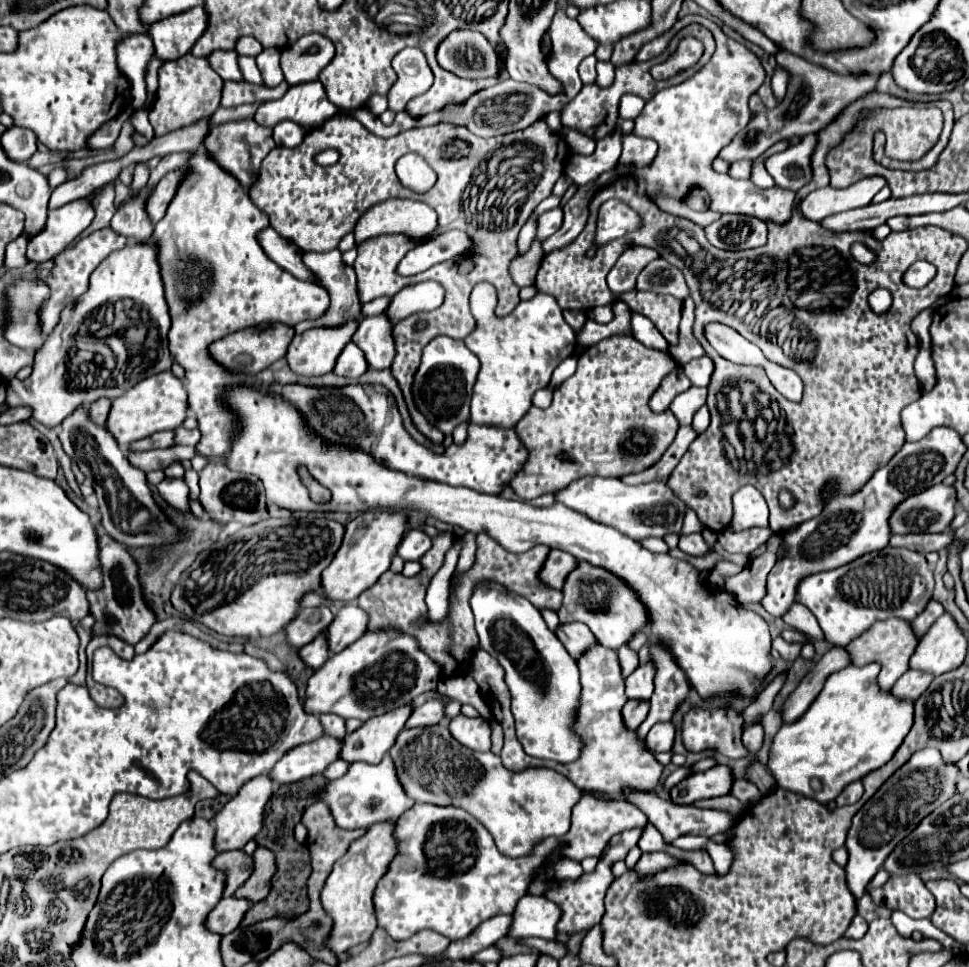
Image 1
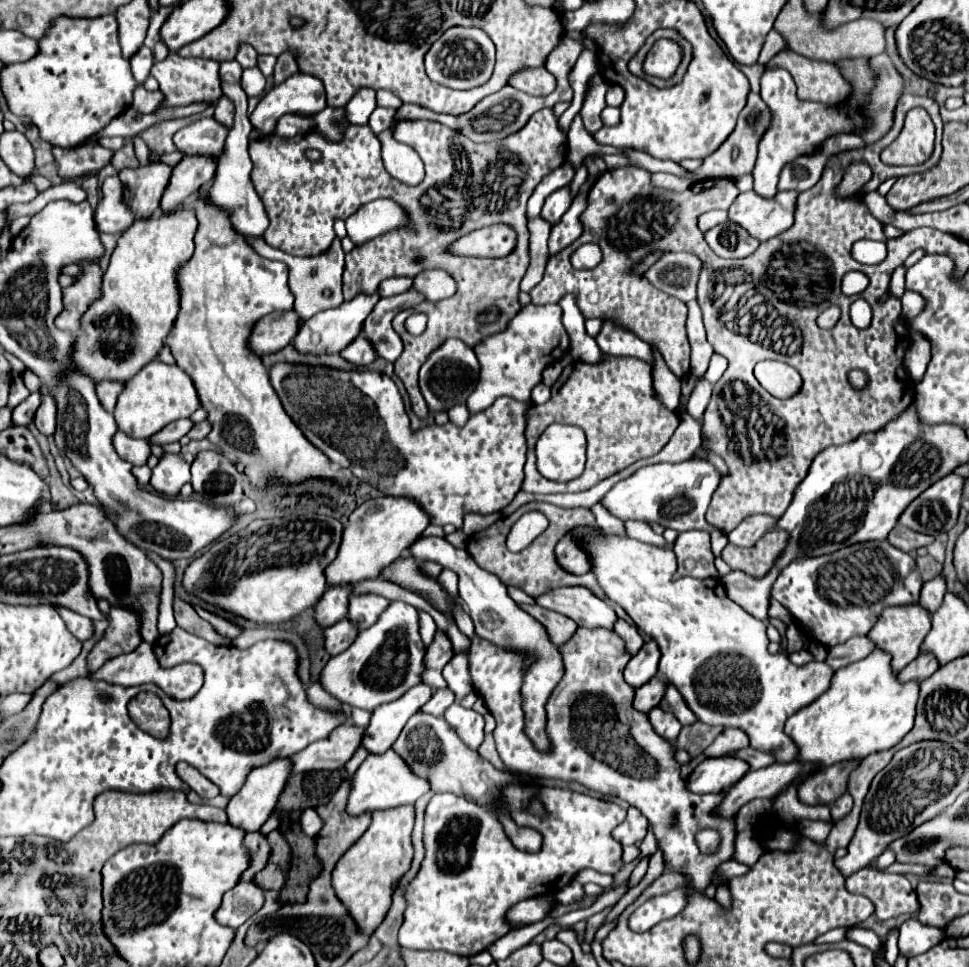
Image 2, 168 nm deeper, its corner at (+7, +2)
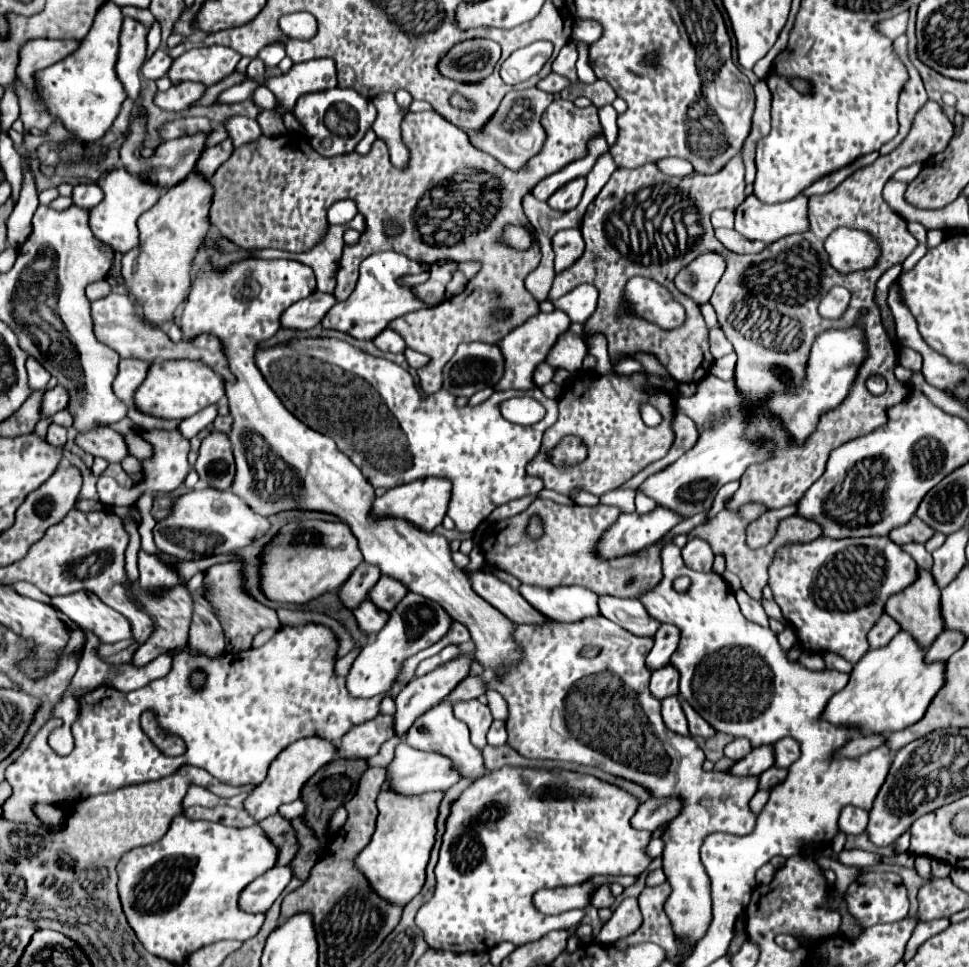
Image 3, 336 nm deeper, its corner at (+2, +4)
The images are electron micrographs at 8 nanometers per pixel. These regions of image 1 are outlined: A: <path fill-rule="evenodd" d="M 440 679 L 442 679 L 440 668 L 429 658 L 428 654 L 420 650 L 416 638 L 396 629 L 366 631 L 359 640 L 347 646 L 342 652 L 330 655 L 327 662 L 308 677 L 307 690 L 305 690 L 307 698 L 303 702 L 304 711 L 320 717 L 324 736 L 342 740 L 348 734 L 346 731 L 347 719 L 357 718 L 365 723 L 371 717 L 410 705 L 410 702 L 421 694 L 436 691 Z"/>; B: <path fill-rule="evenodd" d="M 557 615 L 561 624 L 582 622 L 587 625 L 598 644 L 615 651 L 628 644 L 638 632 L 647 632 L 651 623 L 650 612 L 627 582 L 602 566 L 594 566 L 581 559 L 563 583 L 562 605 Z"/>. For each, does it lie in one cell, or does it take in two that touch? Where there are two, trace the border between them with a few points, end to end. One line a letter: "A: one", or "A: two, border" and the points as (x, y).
A: two, border (319, 716), (322, 713), (335, 713), (345, 721)
B: one

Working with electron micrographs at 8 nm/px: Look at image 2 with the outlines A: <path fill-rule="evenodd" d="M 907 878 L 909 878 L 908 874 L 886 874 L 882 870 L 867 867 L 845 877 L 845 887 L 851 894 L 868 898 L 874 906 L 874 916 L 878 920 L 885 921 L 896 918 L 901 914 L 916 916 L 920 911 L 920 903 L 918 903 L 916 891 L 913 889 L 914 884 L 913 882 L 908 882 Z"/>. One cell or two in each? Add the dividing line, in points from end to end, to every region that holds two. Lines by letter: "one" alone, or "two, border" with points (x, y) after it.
A: one

